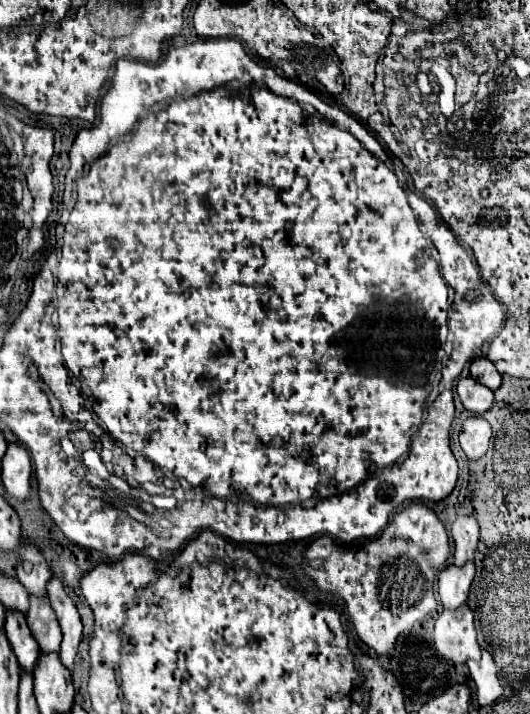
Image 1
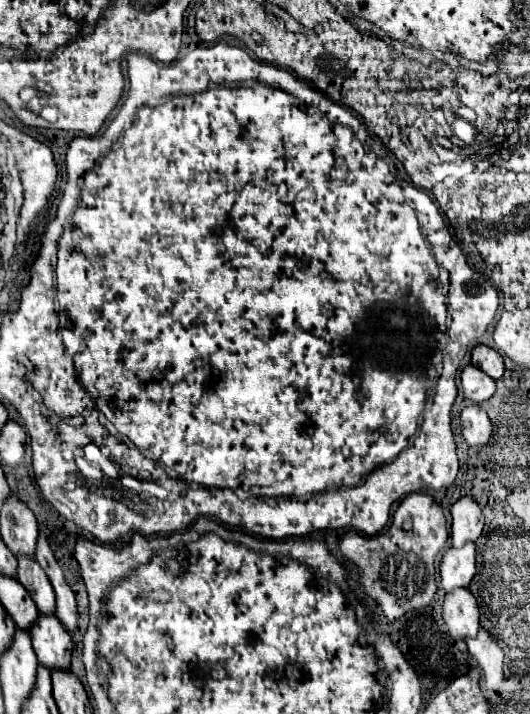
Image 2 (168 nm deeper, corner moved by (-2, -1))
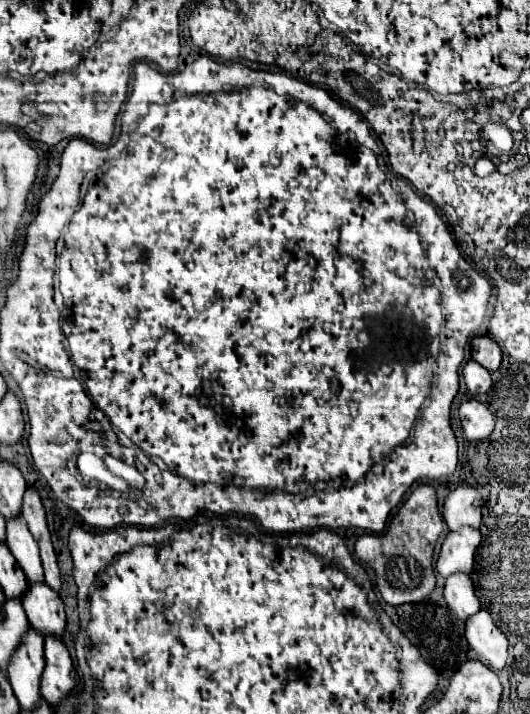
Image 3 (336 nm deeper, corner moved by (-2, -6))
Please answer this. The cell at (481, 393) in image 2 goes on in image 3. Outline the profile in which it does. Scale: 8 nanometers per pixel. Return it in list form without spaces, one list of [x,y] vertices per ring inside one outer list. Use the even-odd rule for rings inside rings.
[[[468,361],[464,365],[464,379],[466,379],[466,385],[468,385],[468,391],[472,395],[478,395],[478,393],[486,393],[490,387],[492,387],[492,379],[490,379],[490,371],[484,369],[480,363],[476,361]]]

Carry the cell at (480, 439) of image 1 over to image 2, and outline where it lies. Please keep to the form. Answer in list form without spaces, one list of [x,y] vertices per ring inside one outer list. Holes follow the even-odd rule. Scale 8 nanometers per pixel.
[[[468,406],[462,410],[462,436],[468,442],[468,446],[474,448],[488,444],[492,436],[492,422],[484,410],[476,406]]]

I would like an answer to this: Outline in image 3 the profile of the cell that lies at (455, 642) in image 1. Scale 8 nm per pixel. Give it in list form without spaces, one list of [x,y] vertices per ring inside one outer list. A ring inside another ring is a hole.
[[[450,575],[444,585],[444,599],[462,621],[480,611],[470,575]]]

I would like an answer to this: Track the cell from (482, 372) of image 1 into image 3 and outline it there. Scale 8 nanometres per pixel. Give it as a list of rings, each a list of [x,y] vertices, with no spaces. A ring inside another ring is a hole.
[[[476,335],[472,339],[472,359],[476,359],[482,367],[488,367],[488,371],[496,371],[502,361],[502,351],[490,337]]]

